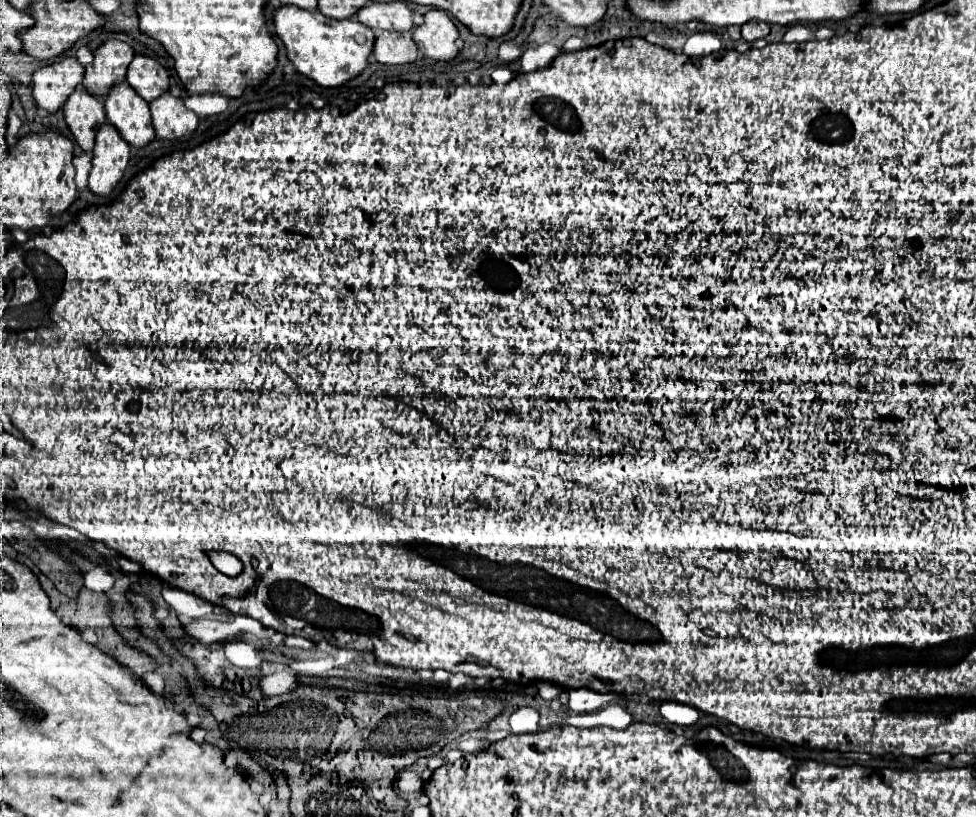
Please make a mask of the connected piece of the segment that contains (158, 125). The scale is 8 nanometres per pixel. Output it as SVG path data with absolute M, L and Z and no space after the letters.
M169 91L155 99L149 107L159 139L181 139L191 135L199 125L199 117L185 107L181 97L173 97Z

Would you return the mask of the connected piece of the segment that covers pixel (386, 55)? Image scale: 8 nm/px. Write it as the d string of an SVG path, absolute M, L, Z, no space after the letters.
M383 31L375 39L373 55L383 65L405 65L405 63L415 63L417 47L409 31L407 33Z

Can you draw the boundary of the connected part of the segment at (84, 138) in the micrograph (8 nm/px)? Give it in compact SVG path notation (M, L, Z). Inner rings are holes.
M77 87L77 91L73 91L73 95L67 99L63 113L77 145L81 147L83 153L91 155L95 135L99 127L107 123L103 101L89 95L85 87Z

